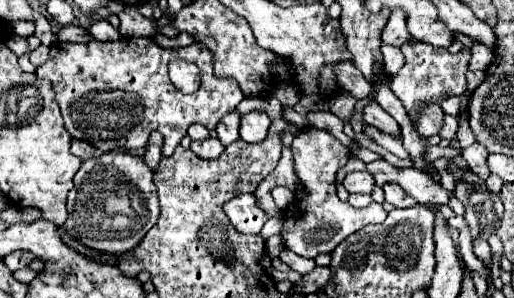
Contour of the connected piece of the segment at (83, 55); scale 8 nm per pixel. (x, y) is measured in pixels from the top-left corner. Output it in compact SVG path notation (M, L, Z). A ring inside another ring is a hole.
M141 37L141 39L119 39L119 41L91 41L87 45L83 43L53 43L51 55L45 65L37 69L37 77L49 79L55 91L55 99L61 107L65 129L71 133L73 139L81 139L91 143L93 147L99 147L101 151L123 151L123 149L141 149L145 147L149 133L159 131L165 137L163 155L171 155L175 147L181 143L181 139L187 135L187 129L191 123L201 123L207 129L215 129L215 125L221 121L223 115L233 111L237 103L243 99L243 91L237 87L233 79L221 79L213 73L213 59L211 53L193 43L189 47L179 49L163 49L153 39ZM171 59L185 59L193 61L199 67L201 73L201 87L185 95L181 93L167 75L167 65Z

